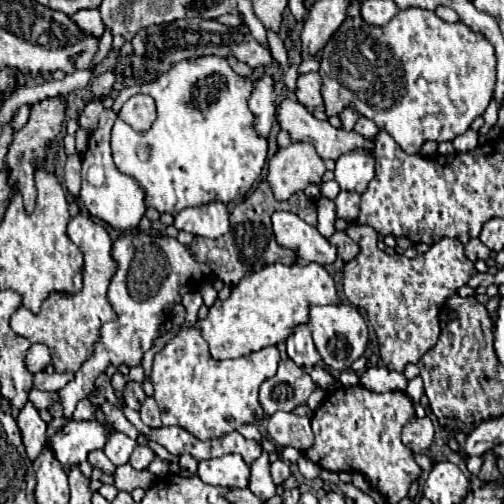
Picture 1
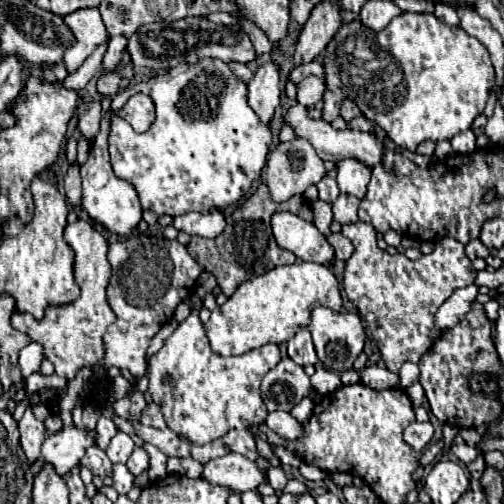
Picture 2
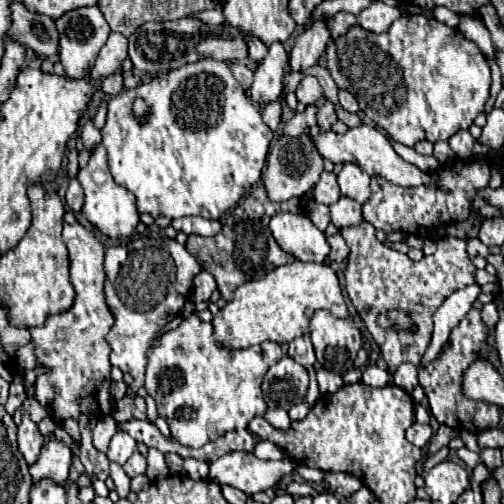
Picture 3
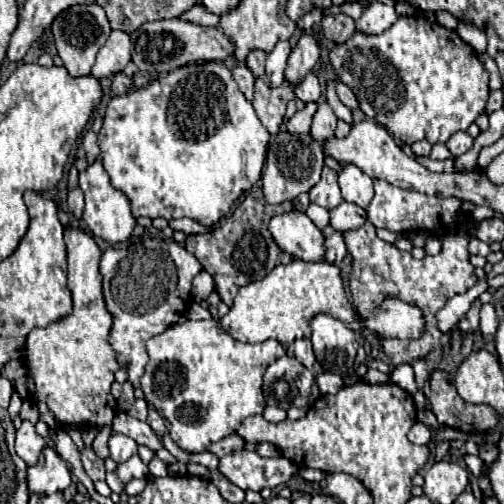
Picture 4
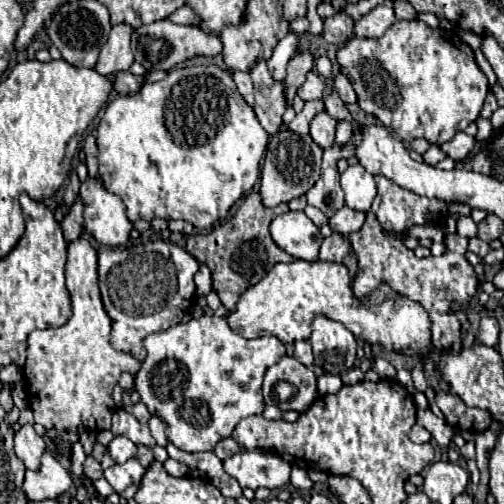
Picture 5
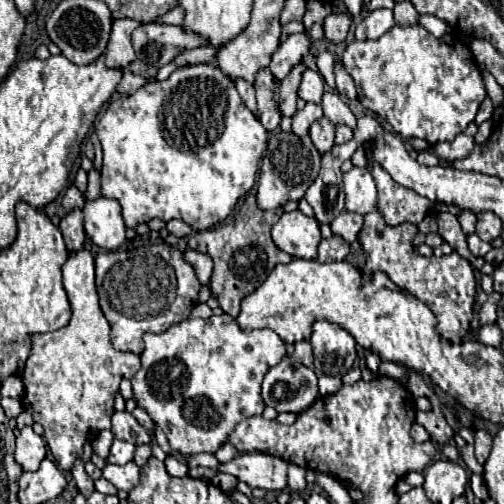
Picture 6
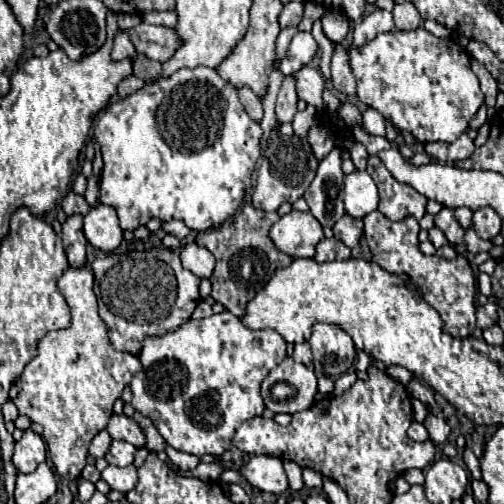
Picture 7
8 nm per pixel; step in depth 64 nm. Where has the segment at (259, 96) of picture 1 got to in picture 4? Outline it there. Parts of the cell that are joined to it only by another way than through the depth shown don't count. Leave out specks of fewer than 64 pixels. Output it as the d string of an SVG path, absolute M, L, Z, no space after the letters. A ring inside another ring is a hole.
M284 40L284 42L278 42L276 48L268 54L266 76L272 86L280 86L284 82L284 68L286 68L286 60L288 60L290 52L292 52L292 44L288 40Z

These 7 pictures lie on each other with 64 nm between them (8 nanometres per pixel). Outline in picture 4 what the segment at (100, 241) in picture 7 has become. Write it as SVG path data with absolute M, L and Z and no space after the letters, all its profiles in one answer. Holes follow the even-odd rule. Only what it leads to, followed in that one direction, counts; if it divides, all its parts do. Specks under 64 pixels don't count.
M100 158L92 166L88 166L86 172L80 174L80 190L84 192L84 200L86 200L84 222L88 224L92 234L106 240L106 242L110 242L110 244L126 242L130 238L134 226L136 226L136 220L130 212L128 198L120 190L112 188L112 184L108 180L108 174L104 172L104 168L100 164Z

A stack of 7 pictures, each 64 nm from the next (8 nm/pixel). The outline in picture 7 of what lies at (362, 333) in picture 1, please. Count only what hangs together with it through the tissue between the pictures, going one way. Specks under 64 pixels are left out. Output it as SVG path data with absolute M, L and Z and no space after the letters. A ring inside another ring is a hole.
M314 324L310 338L316 372L338 378L350 370L356 358L352 338L336 324Z

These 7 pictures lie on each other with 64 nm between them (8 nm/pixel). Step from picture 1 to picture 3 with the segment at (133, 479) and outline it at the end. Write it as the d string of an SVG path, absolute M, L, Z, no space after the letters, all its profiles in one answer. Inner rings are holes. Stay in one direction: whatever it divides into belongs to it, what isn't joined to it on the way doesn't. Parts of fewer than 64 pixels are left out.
M110 462L110 476L112 476L114 484L116 484L118 496L120 496L120 498L126 498L128 492L130 492L130 478L128 478L126 472L122 470L122 466L116 464L116 462Z

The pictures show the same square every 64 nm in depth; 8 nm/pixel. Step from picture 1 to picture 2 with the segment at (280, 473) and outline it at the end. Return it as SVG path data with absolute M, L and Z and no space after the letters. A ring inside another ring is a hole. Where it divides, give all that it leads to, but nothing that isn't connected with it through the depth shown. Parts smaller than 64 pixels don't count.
M282 466L272 468L270 474L268 474L268 480L270 480L270 486L272 486L274 490L284 490L284 486L286 486L286 482L288 482L288 478L286 478Z

